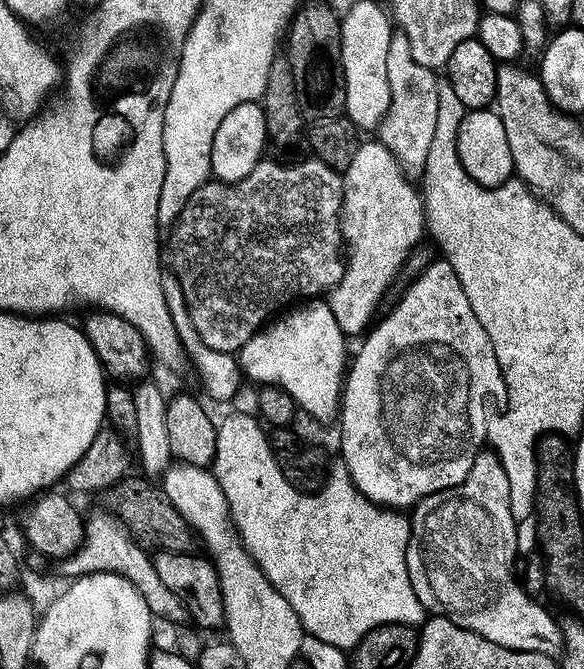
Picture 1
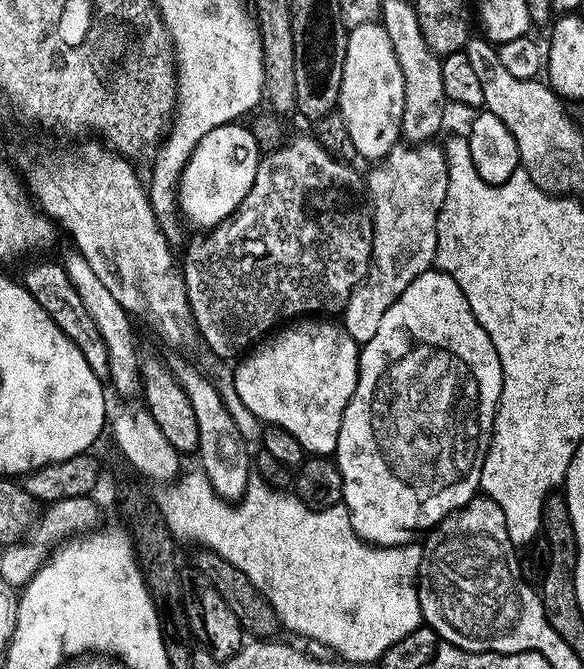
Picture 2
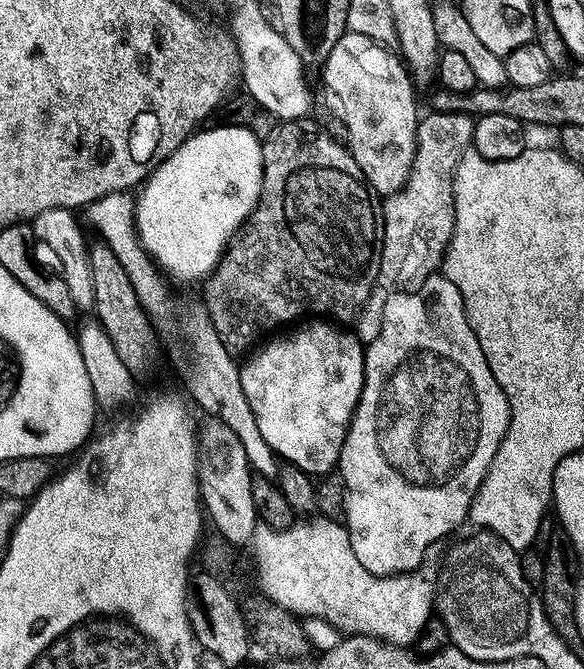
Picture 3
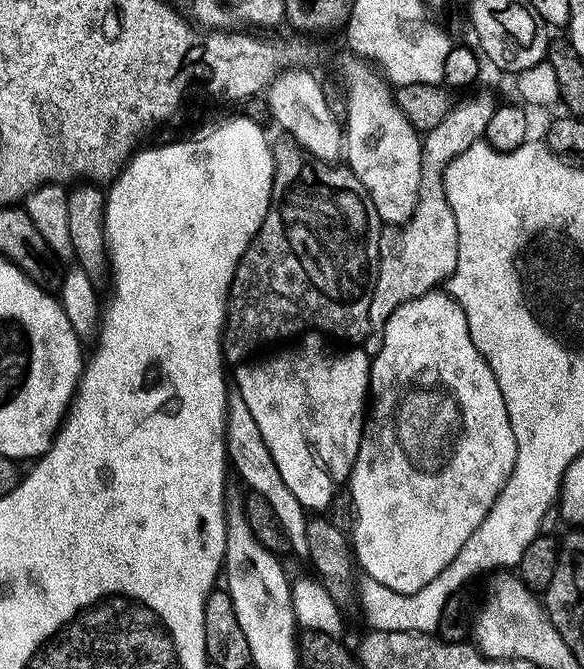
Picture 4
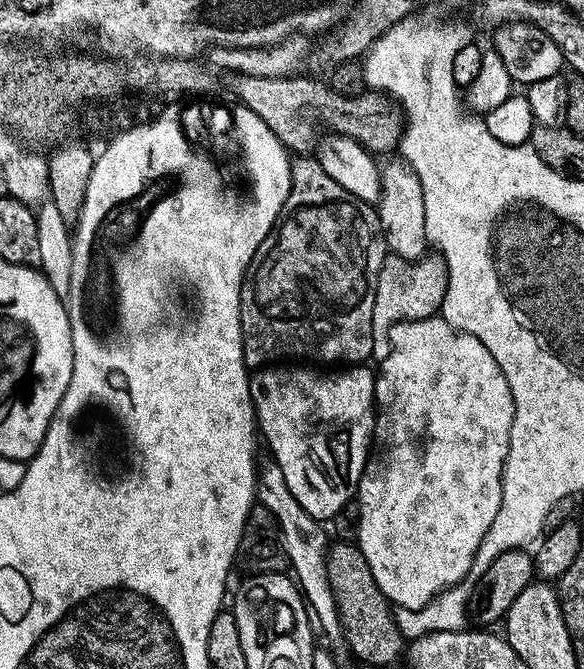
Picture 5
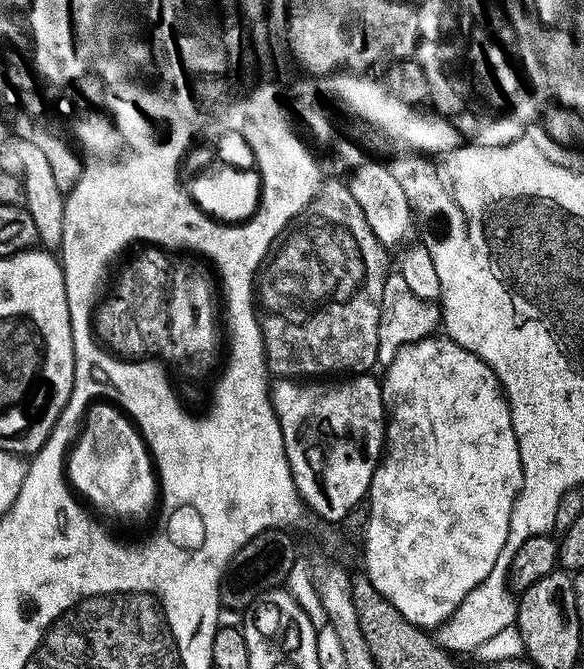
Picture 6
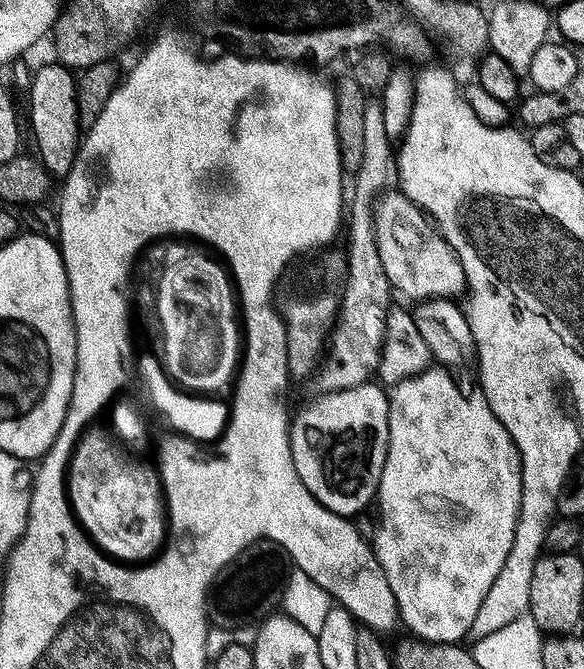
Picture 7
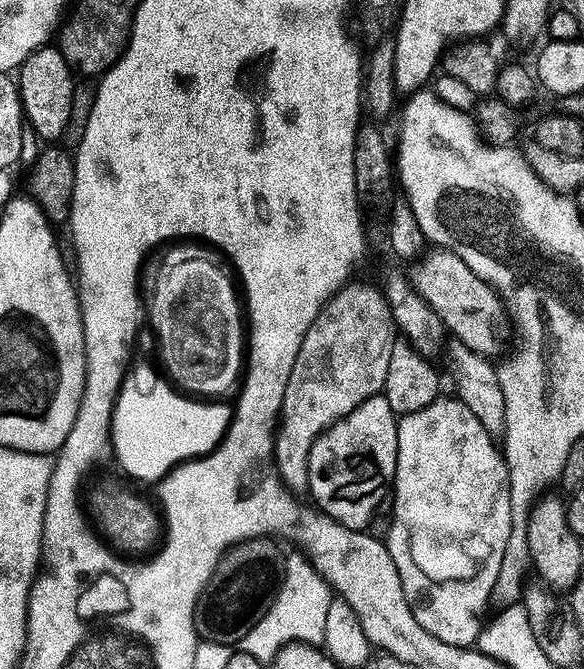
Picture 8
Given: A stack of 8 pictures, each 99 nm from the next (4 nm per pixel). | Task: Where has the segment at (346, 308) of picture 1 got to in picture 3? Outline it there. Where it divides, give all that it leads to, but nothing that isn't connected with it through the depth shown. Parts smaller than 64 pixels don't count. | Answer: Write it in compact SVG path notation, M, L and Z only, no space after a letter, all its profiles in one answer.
M433 112L421 115L416 125L416 157L404 187L382 204L385 229L382 233L380 273L370 298L354 321L354 335L365 345L378 338L386 302L396 292L431 276L441 267L447 240L452 237L456 215L452 180L465 152L472 148L473 117L463 112Z

